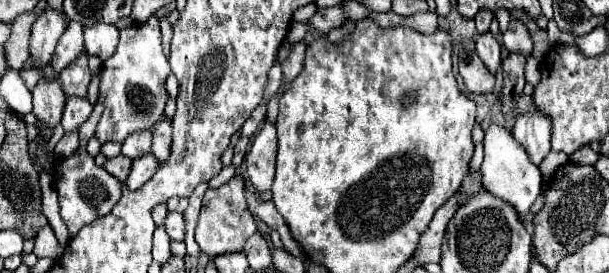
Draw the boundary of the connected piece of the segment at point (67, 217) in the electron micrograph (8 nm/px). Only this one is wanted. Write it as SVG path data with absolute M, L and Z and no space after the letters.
M95 103L95 111L91 113L89 121L85 121L79 127L79 149L73 155L69 155L69 157L59 159L55 163L55 167L53 167L55 189L57 189L59 205L61 205L61 219L65 221L71 237L77 235L77 231L81 227L93 223L99 217L105 217L115 207L115 203L121 197L121 183L113 175L109 175L103 167L97 167L95 159L87 153L87 141L95 133L95 127L97 127L97 121L101 117L101 111L103 109Z

